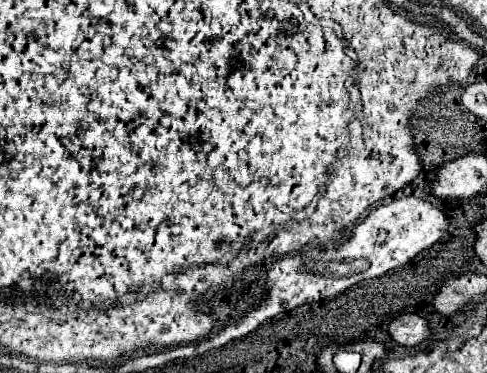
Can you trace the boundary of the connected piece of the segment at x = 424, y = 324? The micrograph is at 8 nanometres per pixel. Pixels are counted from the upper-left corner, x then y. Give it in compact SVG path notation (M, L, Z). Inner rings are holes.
M406 313L406 315L398 317L396 321L392 321L388 331L396 343L410 345L410 347L420 345L422 341L432 337L430 323L424 317L414 315L414 313Z

